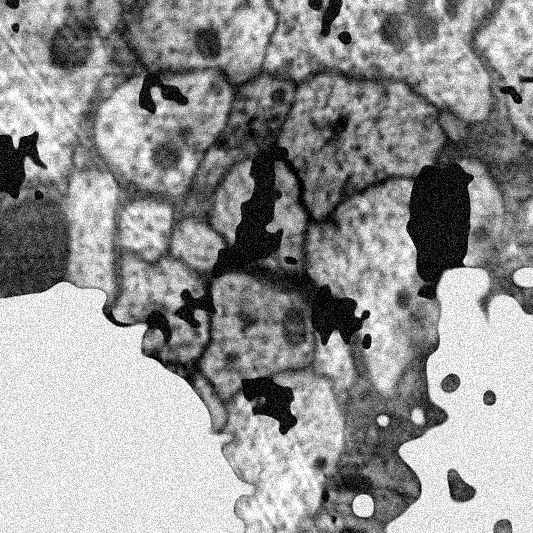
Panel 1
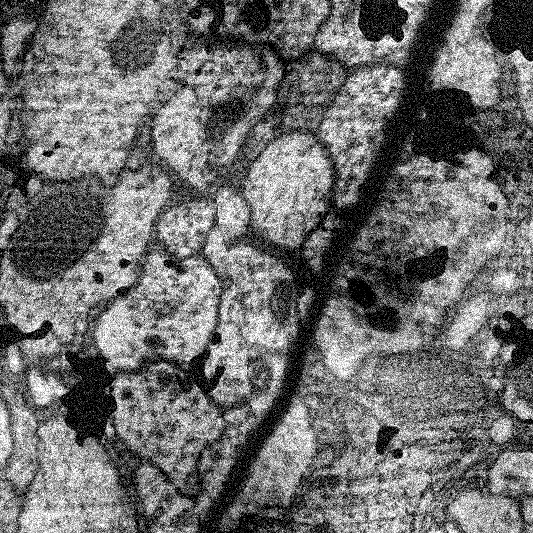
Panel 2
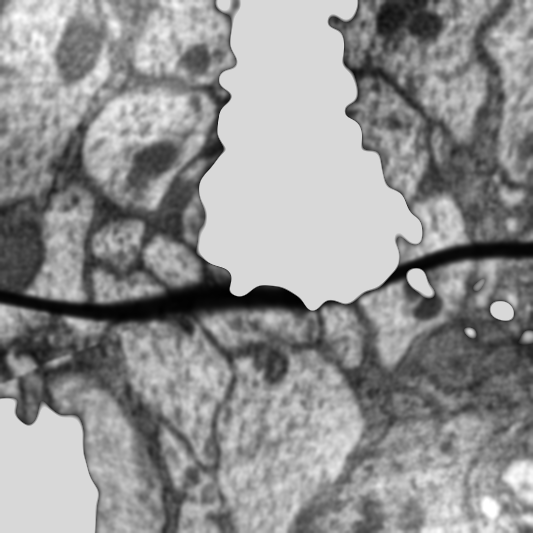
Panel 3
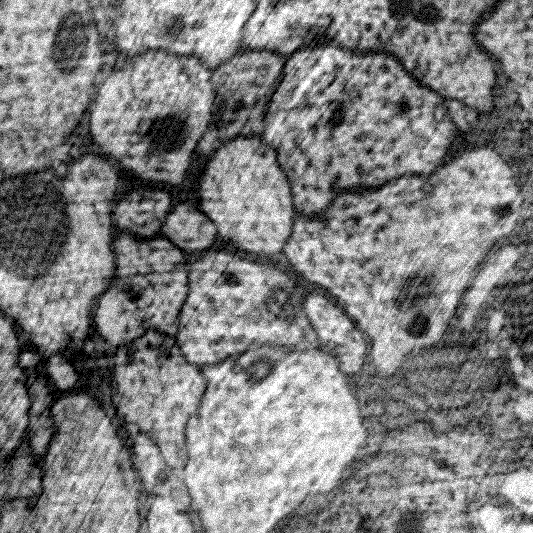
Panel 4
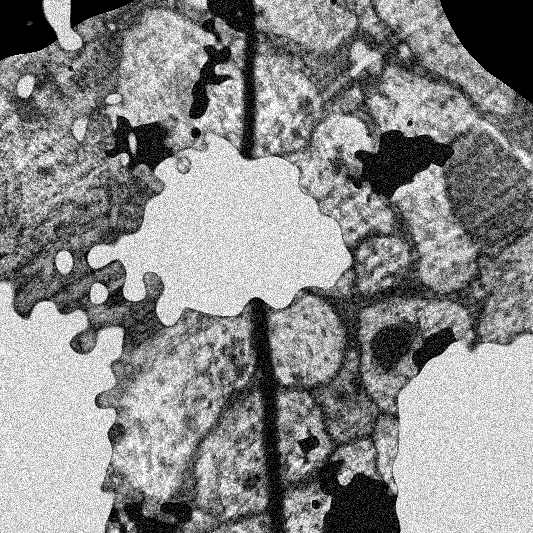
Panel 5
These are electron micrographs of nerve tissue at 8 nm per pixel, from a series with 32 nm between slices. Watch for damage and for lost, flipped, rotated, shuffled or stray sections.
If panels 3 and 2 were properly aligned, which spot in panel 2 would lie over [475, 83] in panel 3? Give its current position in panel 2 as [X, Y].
[481, 55]

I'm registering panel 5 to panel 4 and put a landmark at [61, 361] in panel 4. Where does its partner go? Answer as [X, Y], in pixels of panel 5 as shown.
[372, 62]

